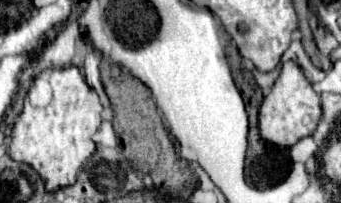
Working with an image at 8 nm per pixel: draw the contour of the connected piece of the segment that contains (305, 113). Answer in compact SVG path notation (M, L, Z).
M285 61L281 73L271 89L271 93L263 99L259 109L259 133L267 143L277 147L293 147L299 139L309 137L321 117L321 99L313 91L311 83L299 69L295 61Z

